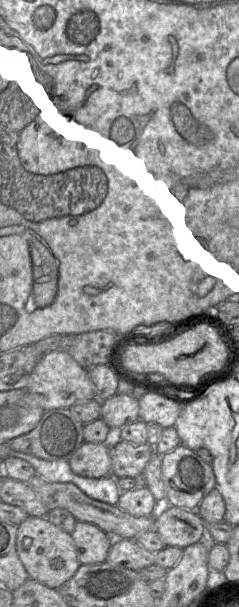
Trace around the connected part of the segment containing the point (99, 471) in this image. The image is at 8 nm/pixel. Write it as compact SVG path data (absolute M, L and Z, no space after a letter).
M84 442L69 459L72 471L82 477L111 475L111 449L105 443Z

